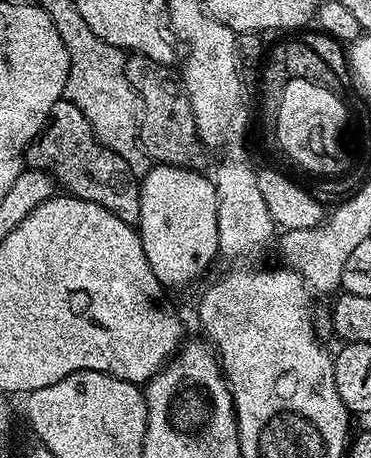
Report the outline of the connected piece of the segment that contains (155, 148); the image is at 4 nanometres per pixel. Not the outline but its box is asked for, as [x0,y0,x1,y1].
[124,53,206,171]

